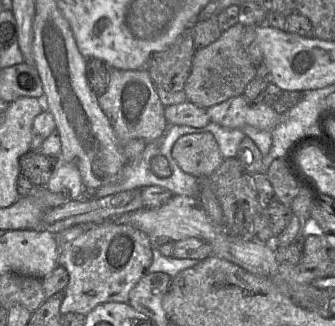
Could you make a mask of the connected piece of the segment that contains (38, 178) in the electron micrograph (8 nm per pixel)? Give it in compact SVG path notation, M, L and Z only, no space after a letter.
M29 150L19 159L20 174L36 186L46 186L62 163L60 155L46 155L39 151Z

